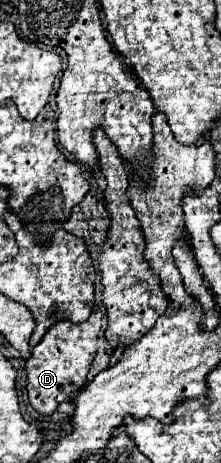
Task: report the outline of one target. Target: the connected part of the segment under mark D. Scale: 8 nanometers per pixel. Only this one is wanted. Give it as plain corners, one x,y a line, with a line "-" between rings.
91,313
85,323
75,325
73,321
55,323
35,345
27,361
27,393
29,403
41,415
51,415
59,403
71,399
87,383
87,371
97,353
97,339
101,333
101,313

